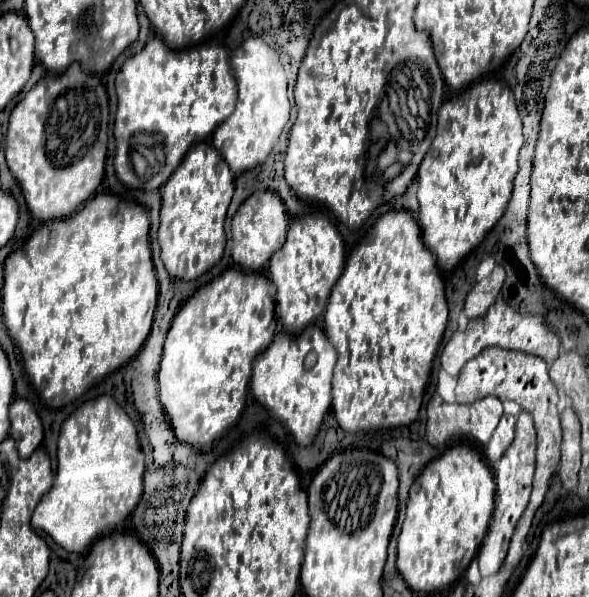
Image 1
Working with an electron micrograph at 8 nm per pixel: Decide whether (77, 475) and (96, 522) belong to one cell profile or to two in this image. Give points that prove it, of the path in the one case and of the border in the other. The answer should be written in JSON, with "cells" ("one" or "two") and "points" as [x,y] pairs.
{"cells":"one","points":[[91,499]]}

